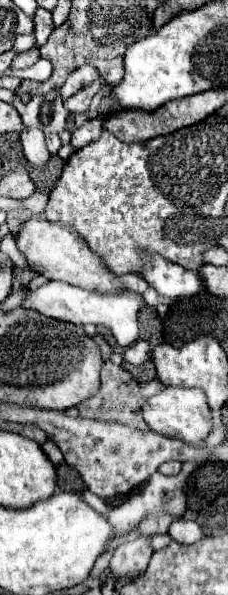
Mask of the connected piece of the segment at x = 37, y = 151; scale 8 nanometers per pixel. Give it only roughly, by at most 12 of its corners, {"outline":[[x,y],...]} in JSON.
{"outline":[[24,127],[20,141],[26,159],[42,167],[50,153],[44,133]]}

